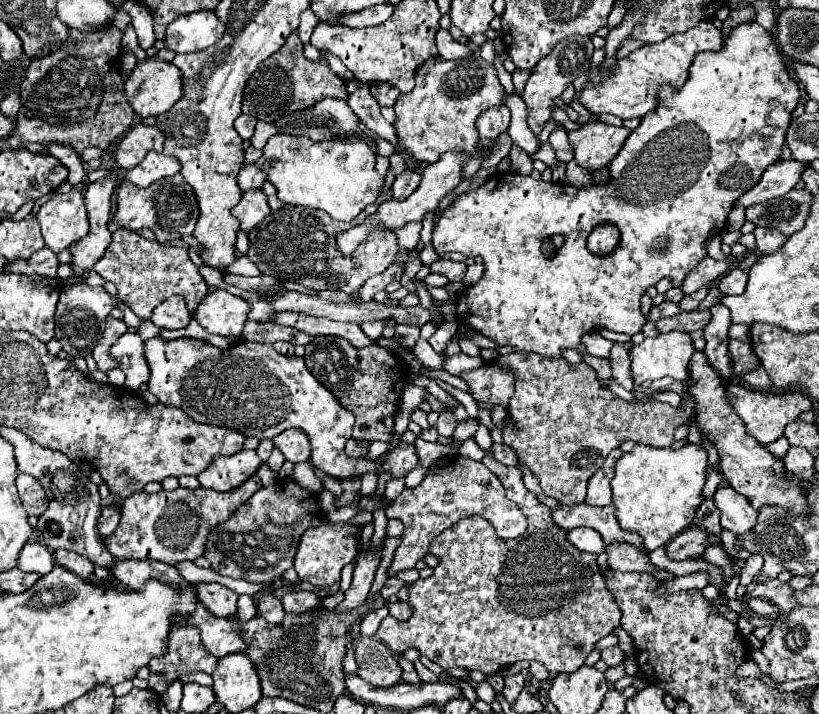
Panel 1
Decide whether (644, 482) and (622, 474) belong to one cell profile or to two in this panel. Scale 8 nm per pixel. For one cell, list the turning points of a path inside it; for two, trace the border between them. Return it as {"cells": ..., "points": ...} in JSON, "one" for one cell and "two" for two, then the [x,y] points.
{"cells":"one","points":[[632,478]]}

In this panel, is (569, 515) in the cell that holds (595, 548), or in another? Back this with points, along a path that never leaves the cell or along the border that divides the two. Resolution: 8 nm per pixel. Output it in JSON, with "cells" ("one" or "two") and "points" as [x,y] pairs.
{"cells":"two","points":[[567,531],[580,527],[594,528],[597,530],[598,535],[601,535],[606,547]]}

